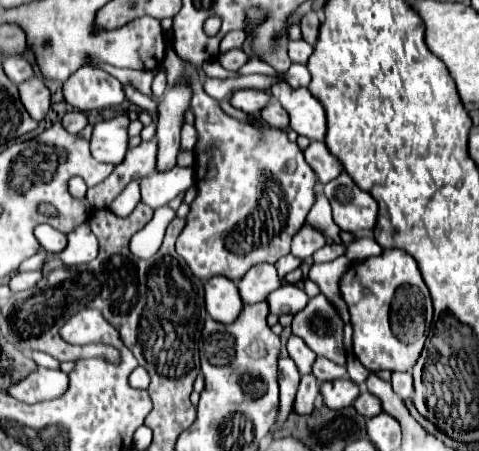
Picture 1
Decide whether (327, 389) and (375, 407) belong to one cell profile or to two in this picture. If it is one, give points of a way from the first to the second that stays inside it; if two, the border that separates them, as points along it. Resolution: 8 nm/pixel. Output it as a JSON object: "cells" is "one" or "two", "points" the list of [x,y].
{"cells":"two","points":[[353,405],[353,403],[357,400],[357,397],[359,397],[362,389]]}

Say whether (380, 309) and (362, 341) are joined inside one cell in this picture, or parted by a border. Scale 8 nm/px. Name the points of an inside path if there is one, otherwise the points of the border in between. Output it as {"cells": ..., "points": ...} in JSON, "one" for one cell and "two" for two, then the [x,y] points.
{"cells":"one","points":[[366,341]]}

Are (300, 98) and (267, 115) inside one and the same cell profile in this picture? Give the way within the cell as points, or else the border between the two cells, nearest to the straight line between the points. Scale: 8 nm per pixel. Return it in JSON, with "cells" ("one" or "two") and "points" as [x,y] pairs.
{"cells":"two","points":[[273,99],[277,100],[285,108],[285,111],[287,111],[290,119],[290,129]]}

